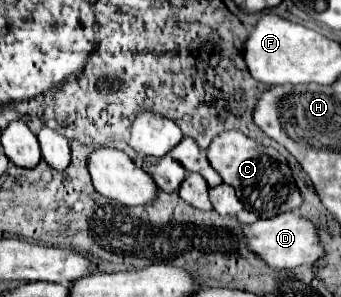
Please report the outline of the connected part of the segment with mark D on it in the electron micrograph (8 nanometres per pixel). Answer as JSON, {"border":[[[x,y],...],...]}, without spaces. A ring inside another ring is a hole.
{"border":[[[284,212],[268,220],[258,220],[254,224],[248,224],[244,226],[244,234],[250,250],[274,268],[292,270],[302,264],[312,266],[320,260],[320,256],[324,256],[320,238],[316,238],[316,226],[312,226],[312,222],[308,222],[306,218],[300,218],[296,212]]]}

